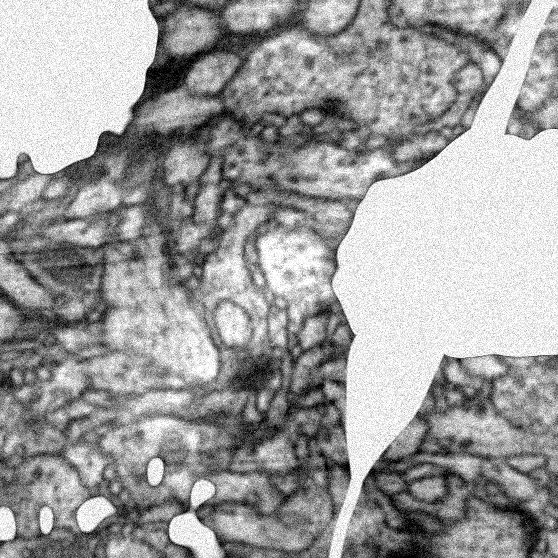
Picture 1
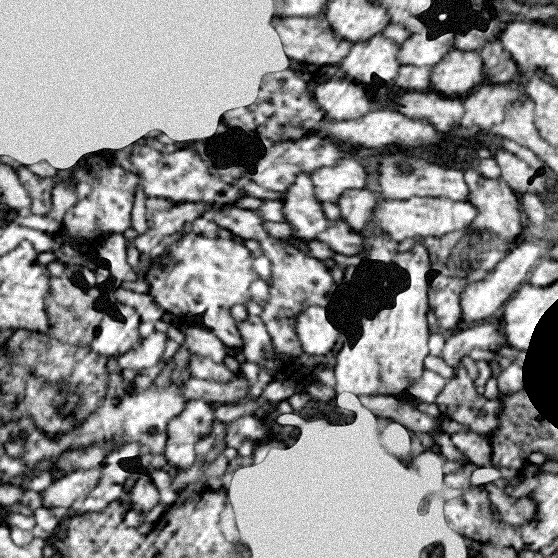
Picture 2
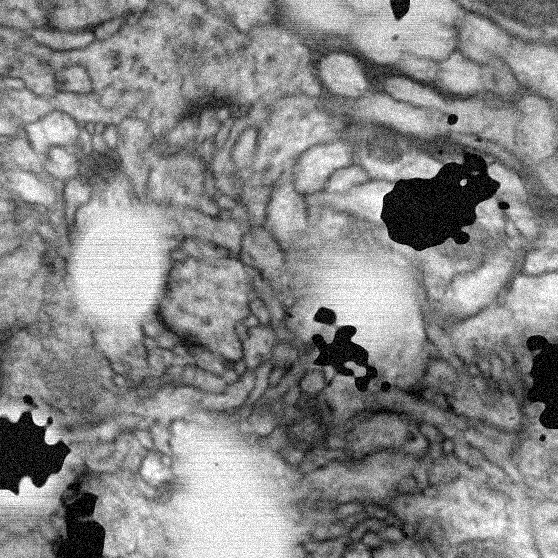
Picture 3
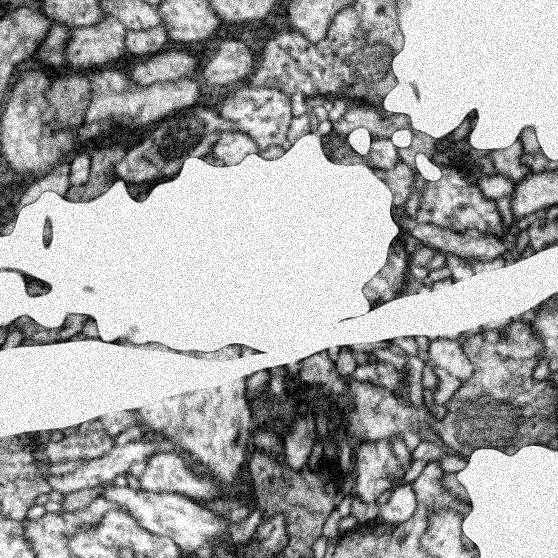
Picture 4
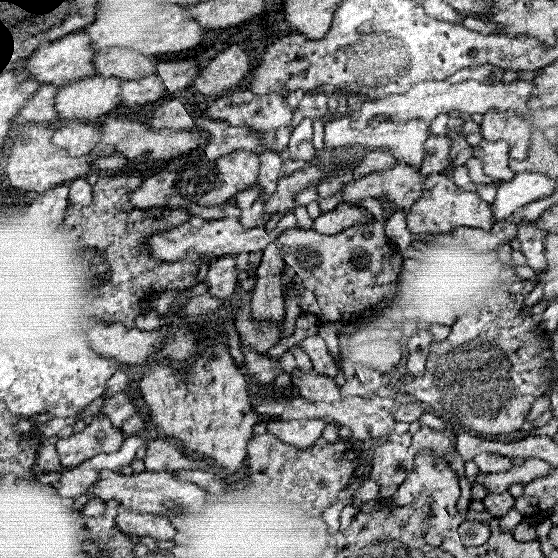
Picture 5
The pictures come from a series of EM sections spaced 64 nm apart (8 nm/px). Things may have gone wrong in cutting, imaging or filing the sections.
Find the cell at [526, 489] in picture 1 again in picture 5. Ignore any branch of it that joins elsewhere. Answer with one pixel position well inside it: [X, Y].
[488, 464]

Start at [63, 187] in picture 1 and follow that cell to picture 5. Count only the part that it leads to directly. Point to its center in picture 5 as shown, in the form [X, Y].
[82, 193]

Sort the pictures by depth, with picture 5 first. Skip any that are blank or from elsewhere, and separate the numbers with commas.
5, 4, 3, 2, 1

